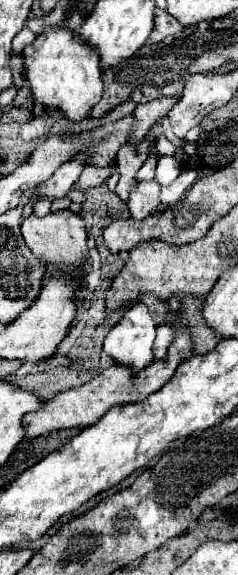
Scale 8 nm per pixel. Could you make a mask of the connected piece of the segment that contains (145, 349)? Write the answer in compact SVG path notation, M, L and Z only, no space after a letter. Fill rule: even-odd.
M134 304L124 312L124 318L110 330L104 340L104 352L120 366L126 366L136 376L156 358L152 344L156 338L154 320L144 304Z

